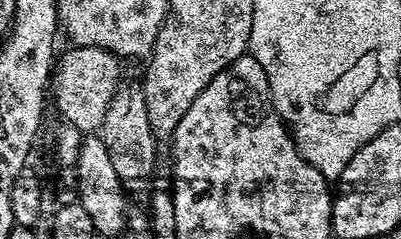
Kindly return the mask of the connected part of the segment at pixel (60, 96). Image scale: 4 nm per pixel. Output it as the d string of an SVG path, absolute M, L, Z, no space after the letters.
M90 46L68 47L65 55L58 57L51 75L51 100L57 104L57 110L64 121L75 124L82 132L100 131L107 104L115 96L117 87L122 85L122 59L103 48Z

